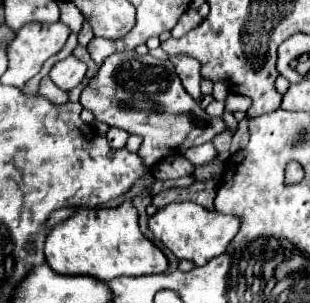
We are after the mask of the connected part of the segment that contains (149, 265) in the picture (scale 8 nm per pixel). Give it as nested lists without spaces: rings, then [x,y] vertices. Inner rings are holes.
[[[130,200],[116,208],[76,208],[76,212],[56,224],[46,236],[46,262],[58,274],[88,274],[102,282],[116,276],[162,274],[168,260],[138,228],[138,212]]]

